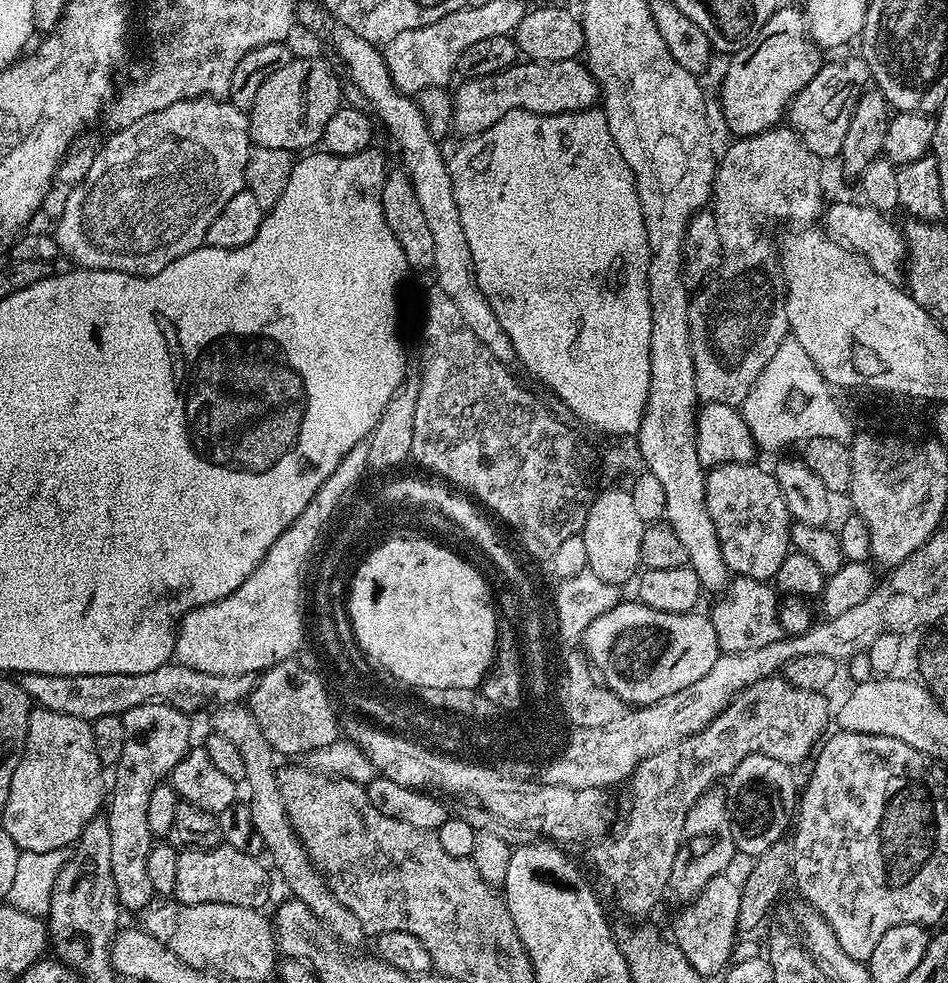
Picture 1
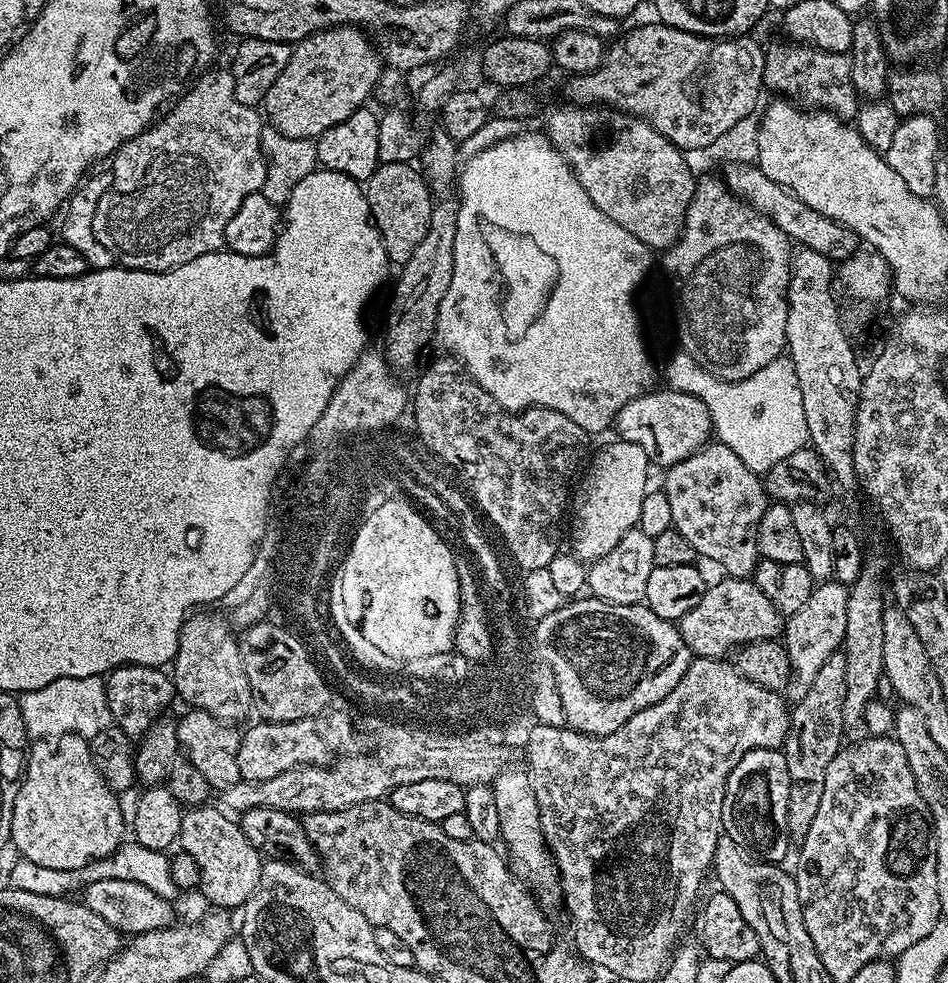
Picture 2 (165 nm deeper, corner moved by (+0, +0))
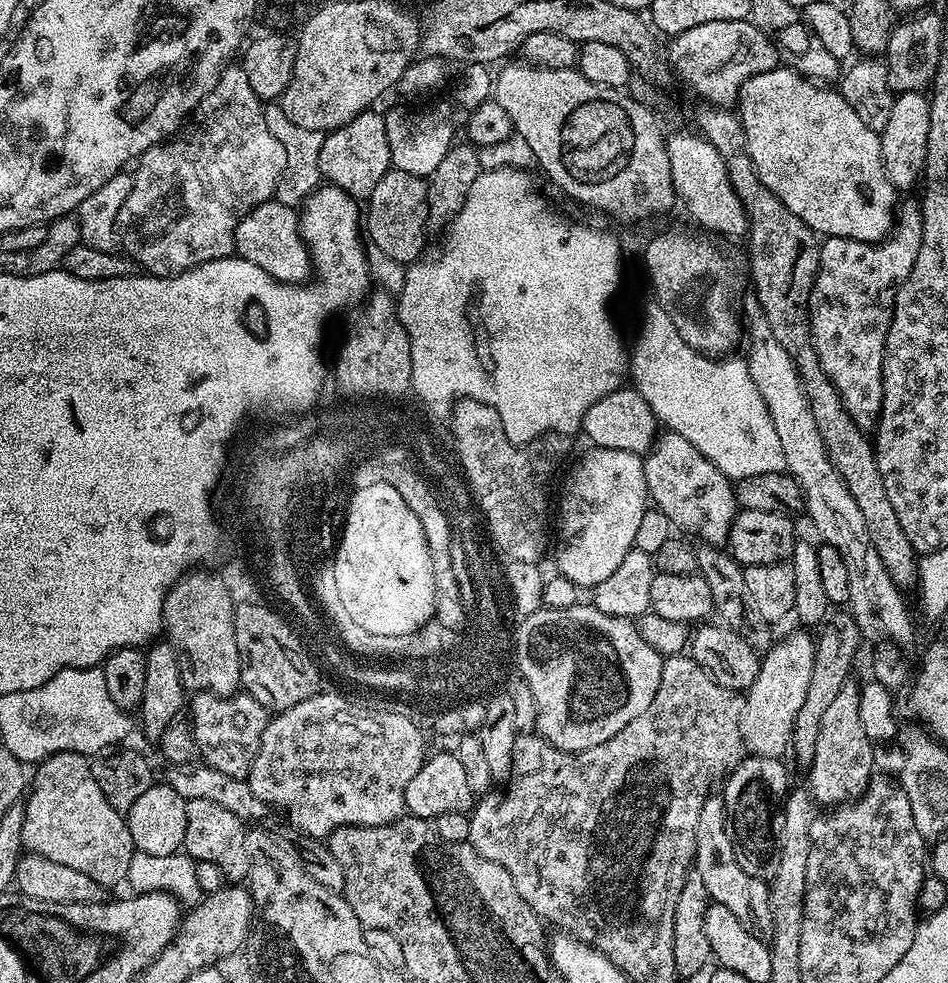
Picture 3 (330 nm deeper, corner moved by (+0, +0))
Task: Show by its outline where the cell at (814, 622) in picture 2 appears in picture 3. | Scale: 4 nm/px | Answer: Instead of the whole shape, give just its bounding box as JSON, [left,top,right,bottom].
[740,632,816,760]

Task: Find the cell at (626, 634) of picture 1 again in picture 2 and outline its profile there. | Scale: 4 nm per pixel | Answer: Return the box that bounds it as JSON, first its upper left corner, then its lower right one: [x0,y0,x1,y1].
[532,598,693,736]

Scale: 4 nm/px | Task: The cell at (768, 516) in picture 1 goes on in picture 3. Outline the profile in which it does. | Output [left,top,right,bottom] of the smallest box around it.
[643,430,738,545]

